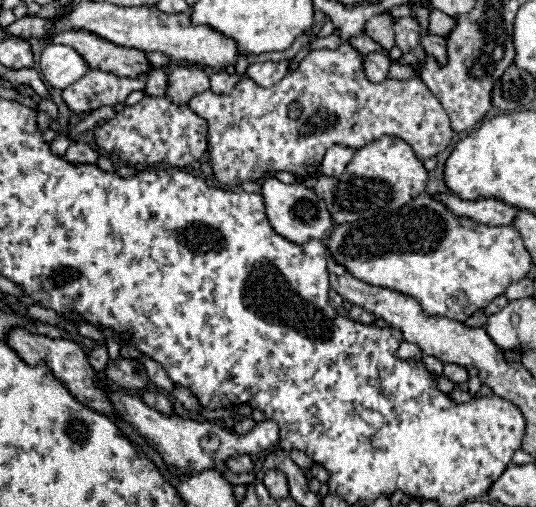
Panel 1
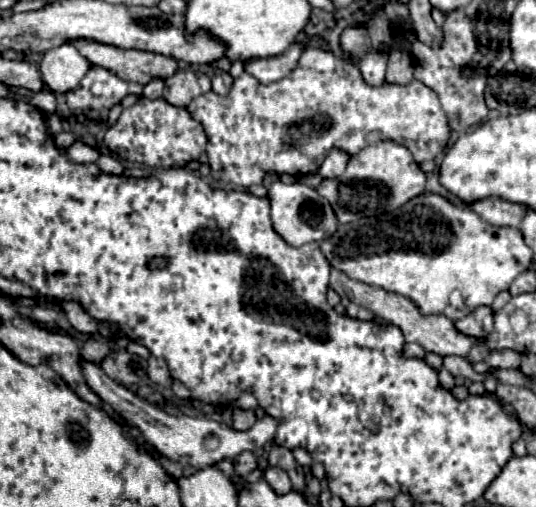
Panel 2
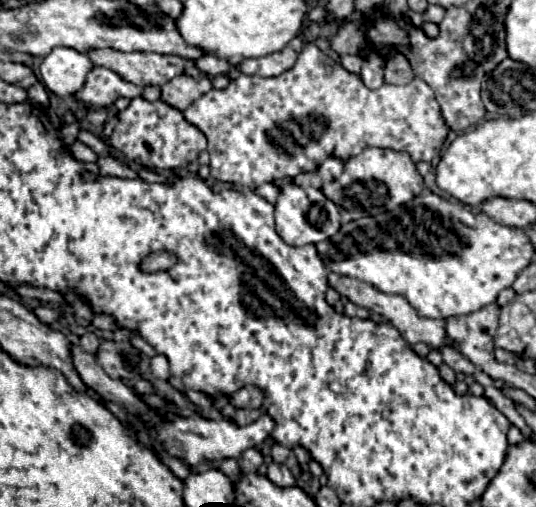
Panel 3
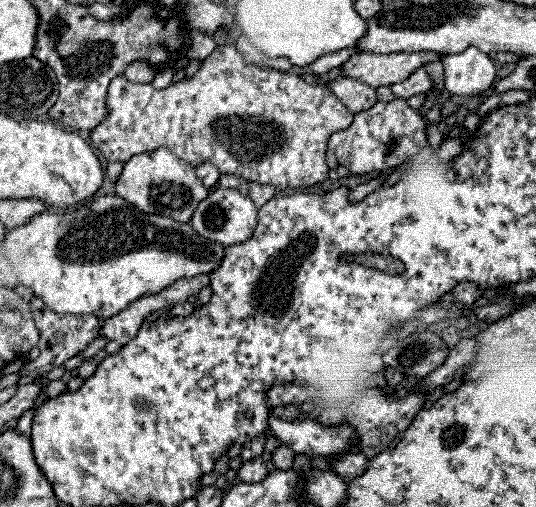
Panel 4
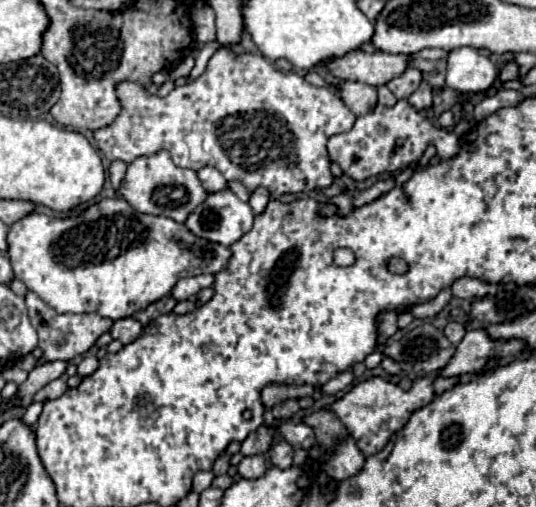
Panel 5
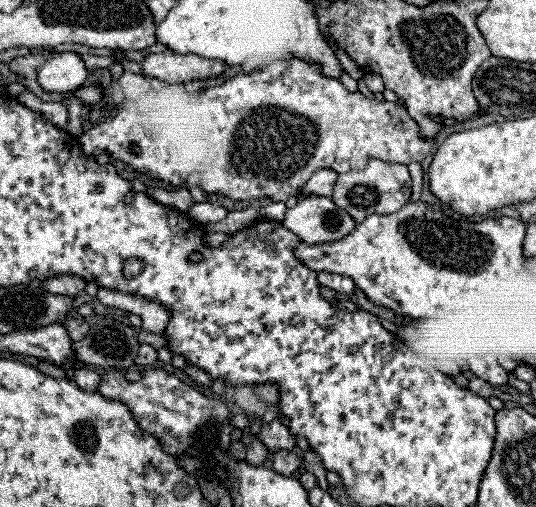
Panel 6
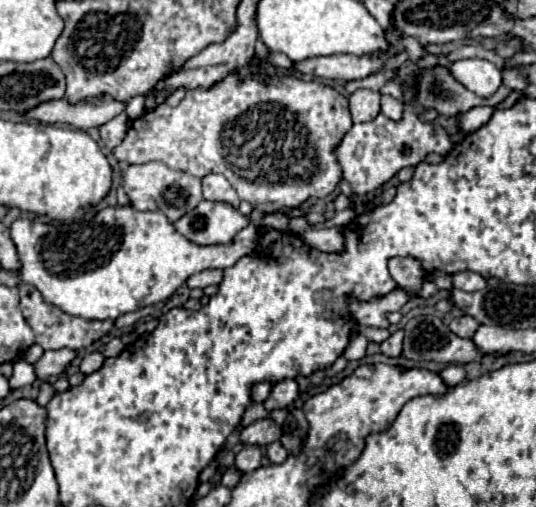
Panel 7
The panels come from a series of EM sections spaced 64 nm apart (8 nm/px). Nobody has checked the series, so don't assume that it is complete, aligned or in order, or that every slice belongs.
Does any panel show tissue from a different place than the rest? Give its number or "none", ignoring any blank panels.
none

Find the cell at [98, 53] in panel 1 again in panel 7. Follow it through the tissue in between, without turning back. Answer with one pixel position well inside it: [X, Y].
[357, 67]

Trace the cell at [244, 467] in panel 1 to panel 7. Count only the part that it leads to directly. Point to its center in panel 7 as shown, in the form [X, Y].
[276, 454]

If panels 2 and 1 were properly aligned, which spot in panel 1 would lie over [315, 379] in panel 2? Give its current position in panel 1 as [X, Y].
[315, 379]

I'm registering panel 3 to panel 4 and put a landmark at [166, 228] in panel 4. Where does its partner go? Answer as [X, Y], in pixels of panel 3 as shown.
[369, 228]

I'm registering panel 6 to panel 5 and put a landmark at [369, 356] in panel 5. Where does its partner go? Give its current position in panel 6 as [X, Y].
[166, 356]

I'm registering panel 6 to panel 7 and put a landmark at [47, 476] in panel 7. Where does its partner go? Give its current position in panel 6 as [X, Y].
[488, 476]

